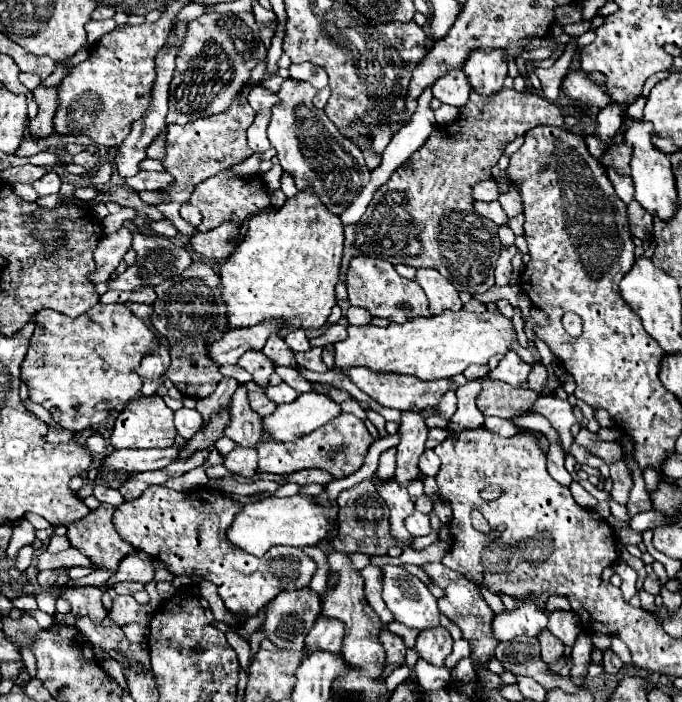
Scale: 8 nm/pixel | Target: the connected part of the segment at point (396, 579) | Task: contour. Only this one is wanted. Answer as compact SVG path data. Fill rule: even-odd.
M384 566L384 602L394 618L410 628L428 630L440 624L436 598L426 584L402 566Z

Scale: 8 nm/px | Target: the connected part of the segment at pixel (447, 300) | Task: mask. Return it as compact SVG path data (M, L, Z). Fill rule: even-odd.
M418 268L416 282L422 286L430 300L430 314L442 314L444 310L462 310L462 302L458 298L458 290L444 278L440 272L432 268Z

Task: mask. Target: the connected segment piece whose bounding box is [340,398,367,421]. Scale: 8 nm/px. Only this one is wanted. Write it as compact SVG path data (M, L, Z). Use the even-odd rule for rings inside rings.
M349 398L340 405L342 412L352 413L362 421L365 421L367 419L366 412L361 408L356 399Z

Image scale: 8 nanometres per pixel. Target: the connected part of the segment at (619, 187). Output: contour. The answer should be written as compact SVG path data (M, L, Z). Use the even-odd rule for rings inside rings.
M606 170L616 194L620 200L624 200L626 204L630 204L634 200L634 186L632 186L632 178L626 176L626 178L618 178L618 174L614 174L612 170Z

